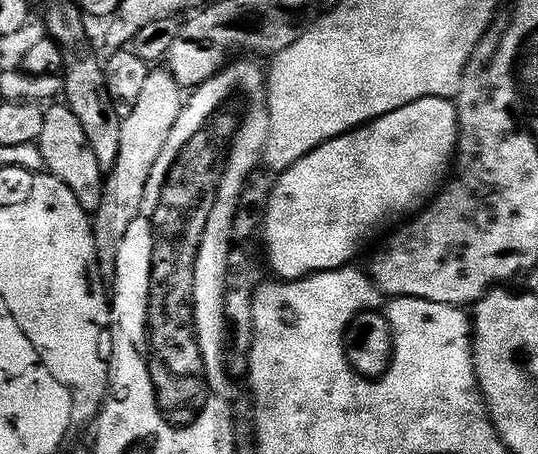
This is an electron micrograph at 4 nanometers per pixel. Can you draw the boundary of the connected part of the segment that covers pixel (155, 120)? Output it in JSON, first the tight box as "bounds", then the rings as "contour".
{"bounds":[91,70,183,278],"contour":[[[153,70],[150,71],[131,114],[121,121],[119,158],[105,176],[105,189],[99,210],[91,216],[97,264],[101,268],[102,277],[112,278],[117,275],[119,246],[123,246],[123,238],[127,238],[127,230],[131,230],[131,222],[135,222],[139,214],[147,178],[151,178],[151,170],[167,143],[167,134],[171,134],[179,118],[182,103],[183,90],[175,82],[173,75],[168,70]]]}

